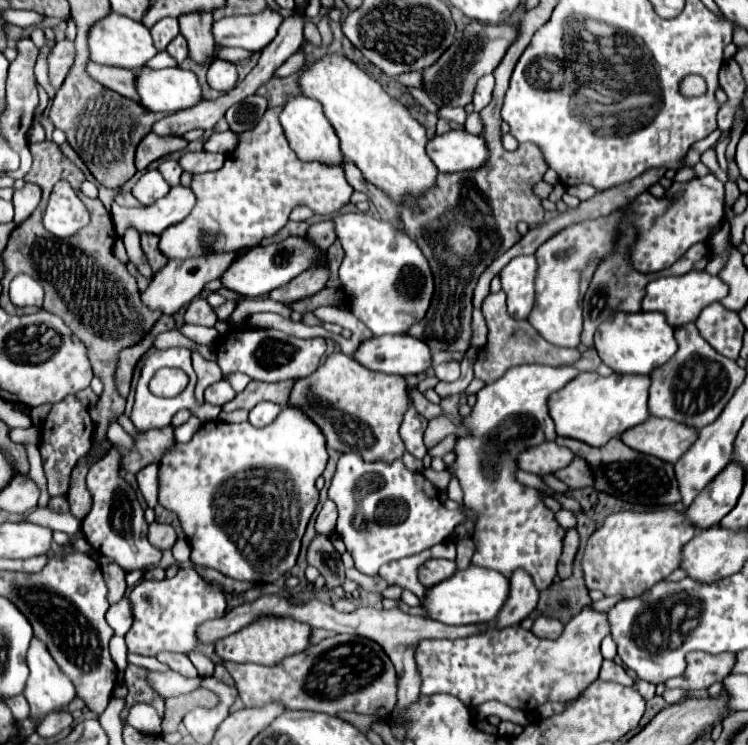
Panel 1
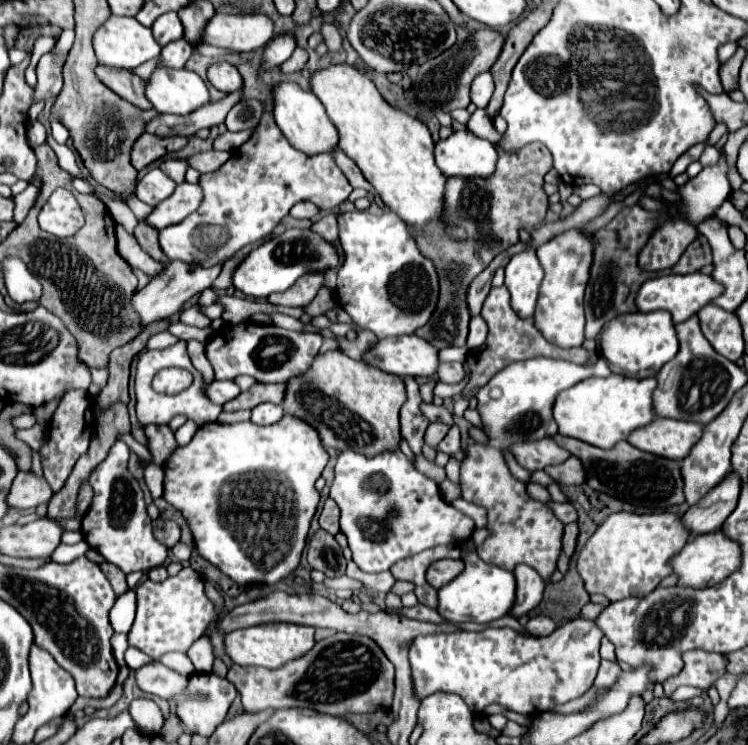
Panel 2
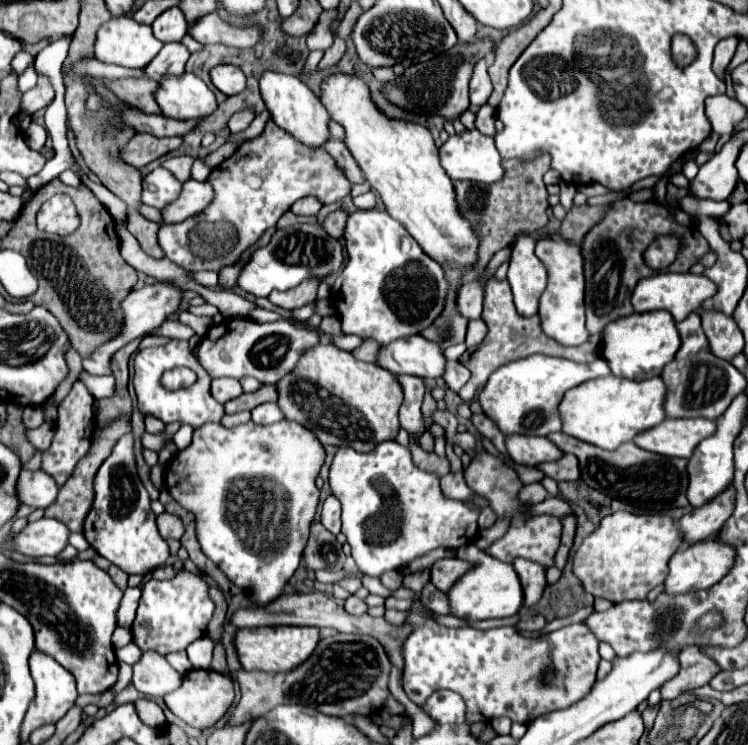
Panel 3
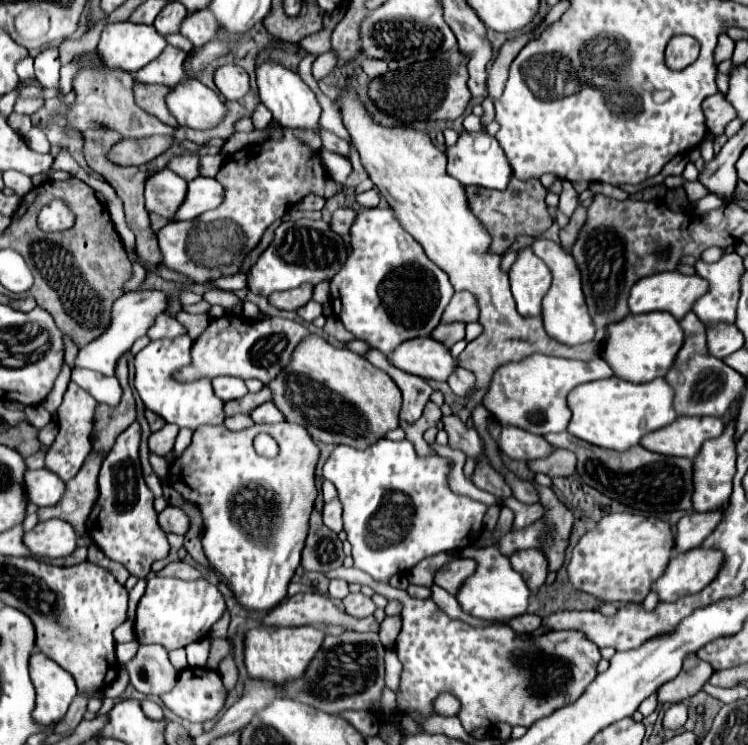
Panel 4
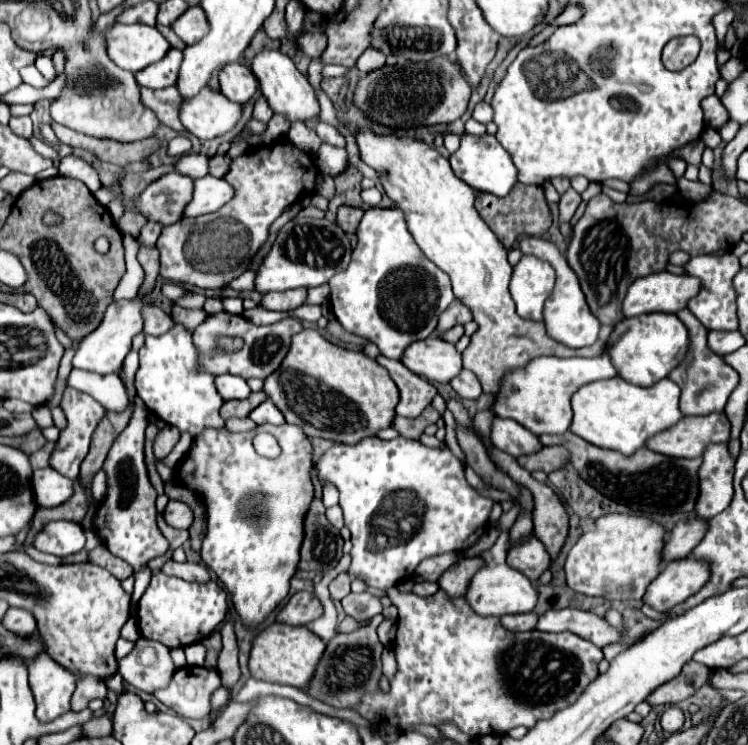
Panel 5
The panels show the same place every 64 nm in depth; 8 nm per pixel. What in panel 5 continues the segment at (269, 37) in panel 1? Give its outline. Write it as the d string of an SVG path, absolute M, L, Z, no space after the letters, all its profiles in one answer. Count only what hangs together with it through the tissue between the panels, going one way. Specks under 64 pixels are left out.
M200 6L188 8L174 24L172 30L186 42L186 44L196 44L208 34L208 18L204 16Z

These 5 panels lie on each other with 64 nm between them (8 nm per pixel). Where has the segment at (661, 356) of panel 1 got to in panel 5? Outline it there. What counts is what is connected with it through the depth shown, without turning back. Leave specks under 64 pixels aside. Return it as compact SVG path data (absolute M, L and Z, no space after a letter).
M654 312L636 318L624 318L620 324L616 324L608 340L608 356L618 368L616 372L626 382L636 386L652 386L654 382L666 378L684 360L688 342L688 330L676 314Z

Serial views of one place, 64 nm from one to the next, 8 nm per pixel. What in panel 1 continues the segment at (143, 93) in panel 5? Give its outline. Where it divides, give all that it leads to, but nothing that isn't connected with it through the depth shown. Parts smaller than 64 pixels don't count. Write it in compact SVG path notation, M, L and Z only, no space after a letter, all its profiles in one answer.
M88 62L86 72L88 72L88 76L96 78L96 82L100 82L102 86L118 92L120 96L126 96L126 98L138 102L138 94L136 94L136 88L134 88L136 74L132 70L114 68L114 66L100 66L100 64Z

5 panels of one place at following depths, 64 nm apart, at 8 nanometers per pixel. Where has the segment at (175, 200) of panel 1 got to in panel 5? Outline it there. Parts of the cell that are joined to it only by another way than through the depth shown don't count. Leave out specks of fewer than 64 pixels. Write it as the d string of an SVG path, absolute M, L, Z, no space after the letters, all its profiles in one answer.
M202 176L194 180L194 196L184 208L186 218L196 218L208 212L220 210L230 198L234 190L226 180L214 178L214 176Z

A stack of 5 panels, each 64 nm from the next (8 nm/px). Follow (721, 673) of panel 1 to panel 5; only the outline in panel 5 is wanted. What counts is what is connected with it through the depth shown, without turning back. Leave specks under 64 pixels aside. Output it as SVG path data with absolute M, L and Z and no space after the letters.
M686 662L682 672L672 678L670 682L662 684L660 688L656 688L650 696L648 702L652 706L666 706L666 704L678 704L686 698L690 698L692 694L696 694L696 690L706 684L710 678L710 668L700 664L700 662Z

